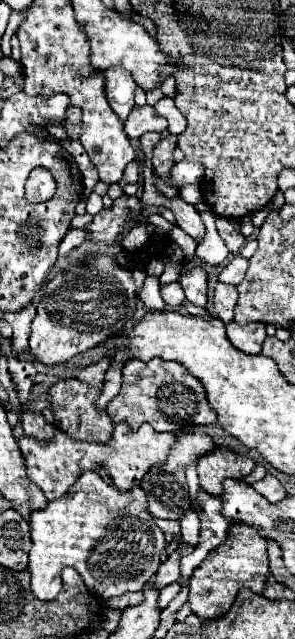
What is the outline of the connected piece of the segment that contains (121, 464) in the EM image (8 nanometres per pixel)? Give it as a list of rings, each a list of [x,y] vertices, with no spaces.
[[[117,424],[113,430],[111,444],[95,444],[95,442],[77,442],[65,436],[61,430],[57,430],[55,438],[51,442],[39,442],[35,438],[23,436],[19,440],[19,448],[25,456],[27,476],[33,484],[37,484],[47,500],[55,500],[63,496],[69,486],[85,472],[85,470],[97,470],[99,466],[105,466],[109,476],[113,478],[113,484],[119,490],[131,490],[133,486],[141,486],[143,476],[155,466],[163,464],[167,460],[167,450],[175,444],[177,436],[169,432],[155,432],[151,424],[141,424],[139,430],[129,430],[127,424]]]

